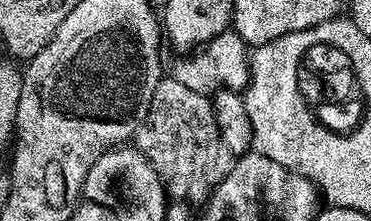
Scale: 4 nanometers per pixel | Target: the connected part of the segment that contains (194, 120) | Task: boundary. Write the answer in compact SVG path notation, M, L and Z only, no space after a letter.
M172 76L162 77L161 83L155 88L147 116L137 128L135 146L143 156L147 156L151 168L155 168L159 180L165 185L166 195L170 199L181 199L190 204L204 203L225 179L227 172L231 172L235 161L234 151L229 150L223 142L212 101L206 95L187 88L187 84L179 84L179 80Z

